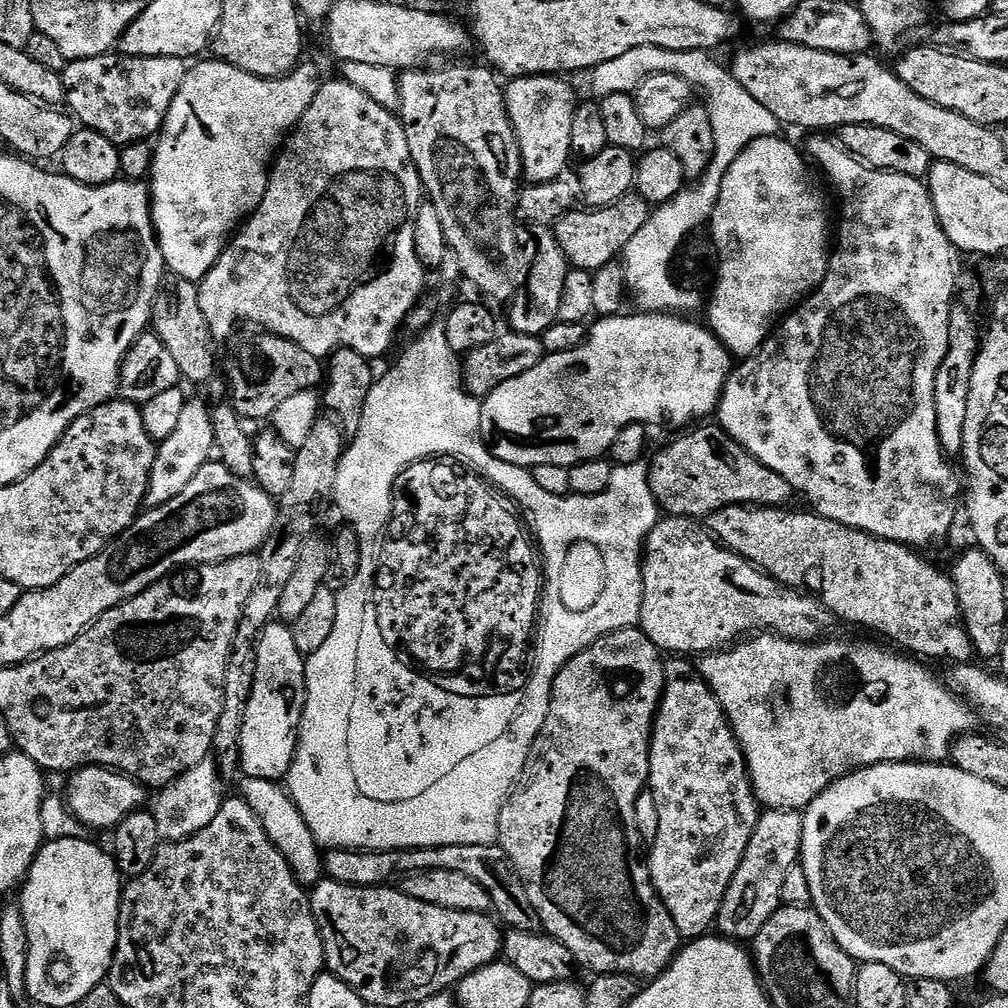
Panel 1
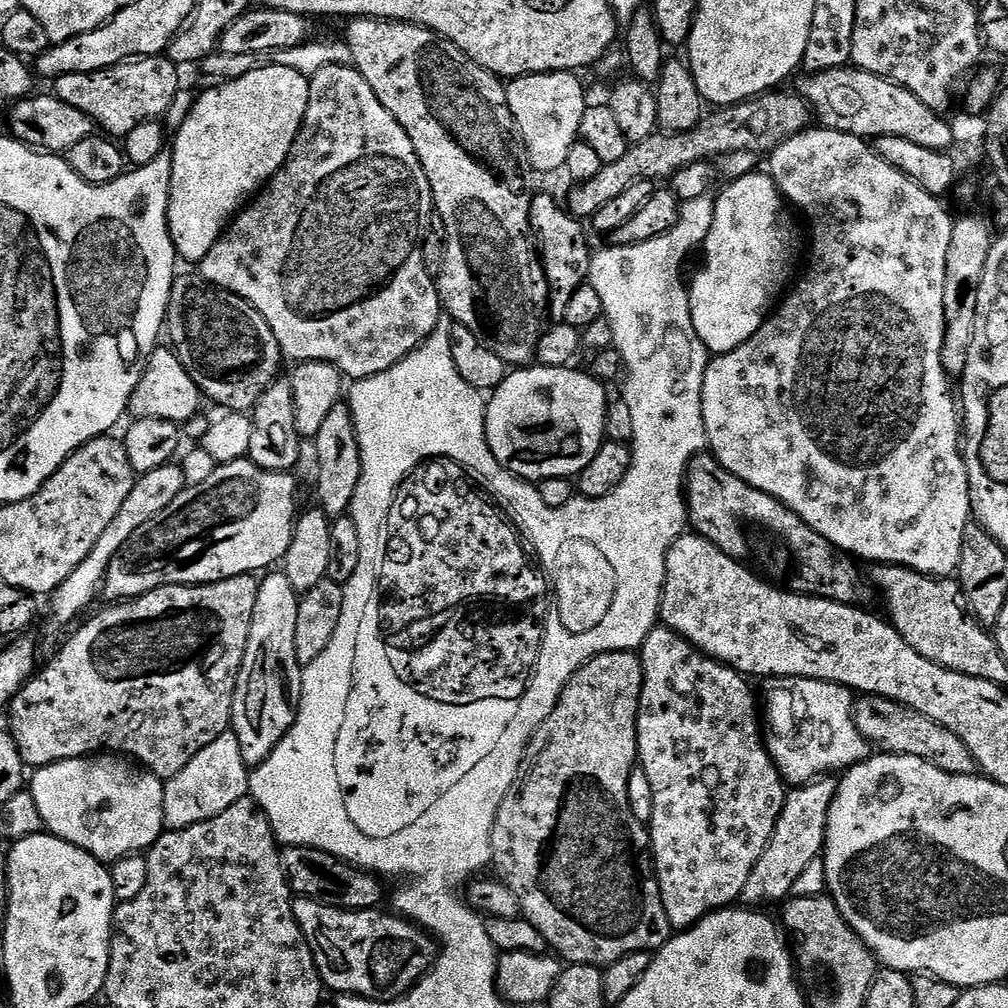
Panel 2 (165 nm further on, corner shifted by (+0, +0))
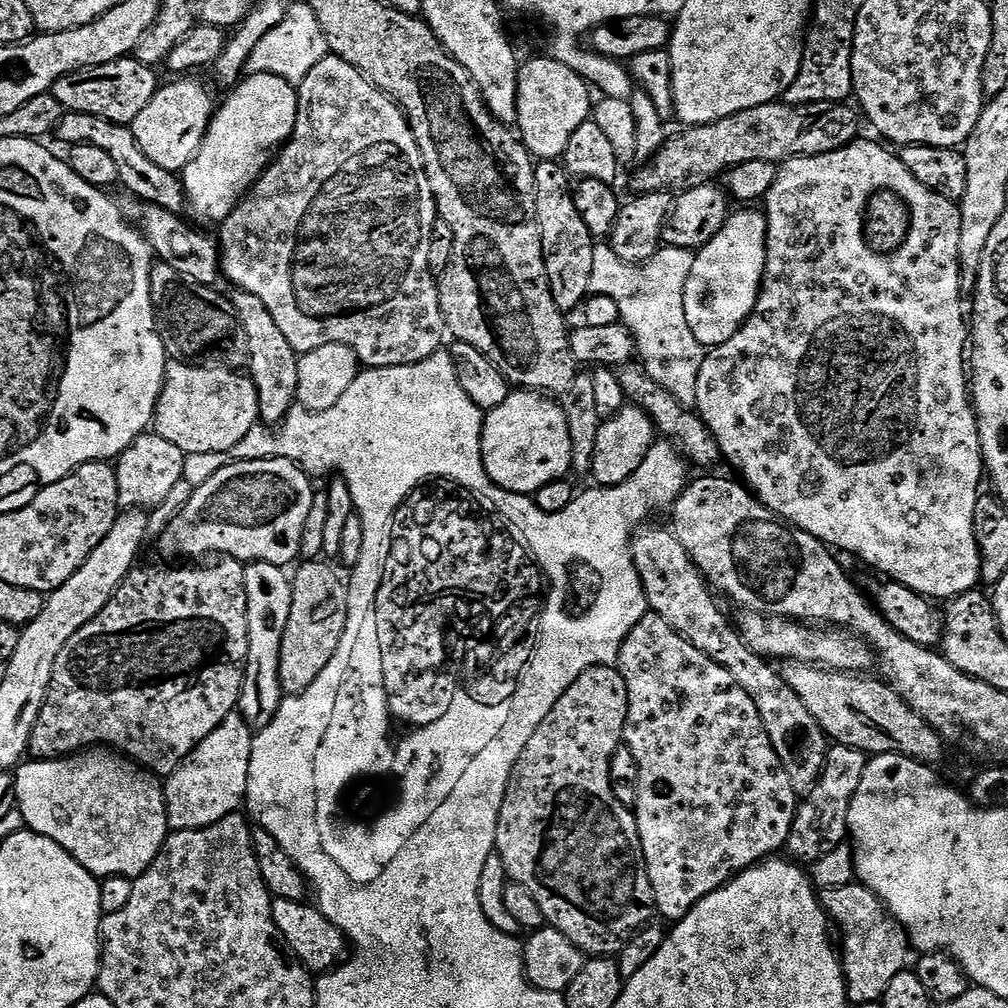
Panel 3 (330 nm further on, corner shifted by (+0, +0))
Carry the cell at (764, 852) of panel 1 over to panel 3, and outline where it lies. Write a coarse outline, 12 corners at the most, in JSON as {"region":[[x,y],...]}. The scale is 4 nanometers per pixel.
{"region":[[829,747],[786,845],[811,866],[849,839],[869,757]]}

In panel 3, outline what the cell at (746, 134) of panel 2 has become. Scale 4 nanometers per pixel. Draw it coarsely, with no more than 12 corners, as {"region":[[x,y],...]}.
{"region":[[773,102],[669,135],[632,180],[679,194],[861,135],[848,102]]}

